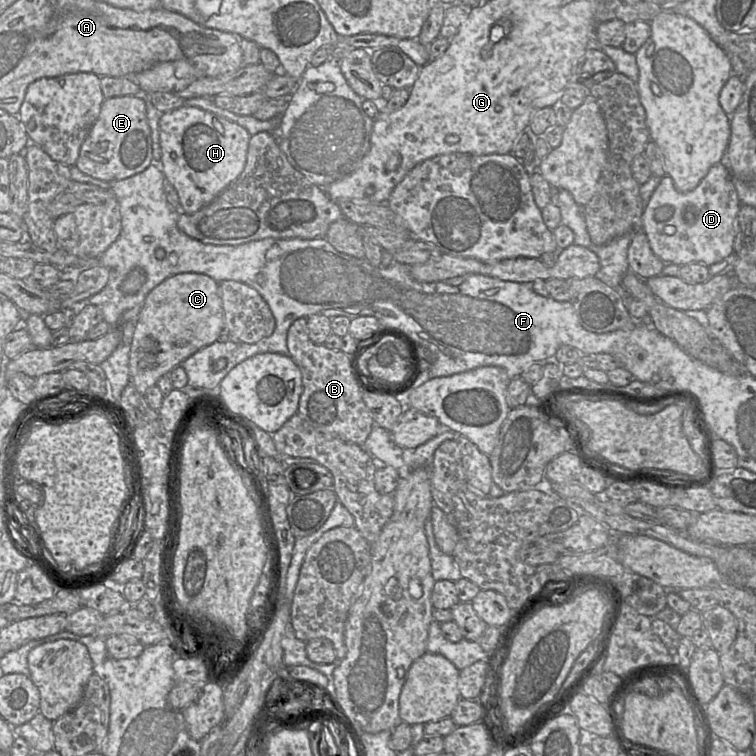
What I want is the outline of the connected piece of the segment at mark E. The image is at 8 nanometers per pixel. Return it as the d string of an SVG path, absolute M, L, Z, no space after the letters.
M142 93L105 99L98 118L81 145L75 166L93 178L113 182L136 175L151 163L151 130Z

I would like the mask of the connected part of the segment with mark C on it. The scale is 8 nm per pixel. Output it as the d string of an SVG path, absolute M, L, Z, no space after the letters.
M181 273L156 286L138 315L129 352L130 382L141 395L184 360L218 341L224 328L219 283L205 274Z

